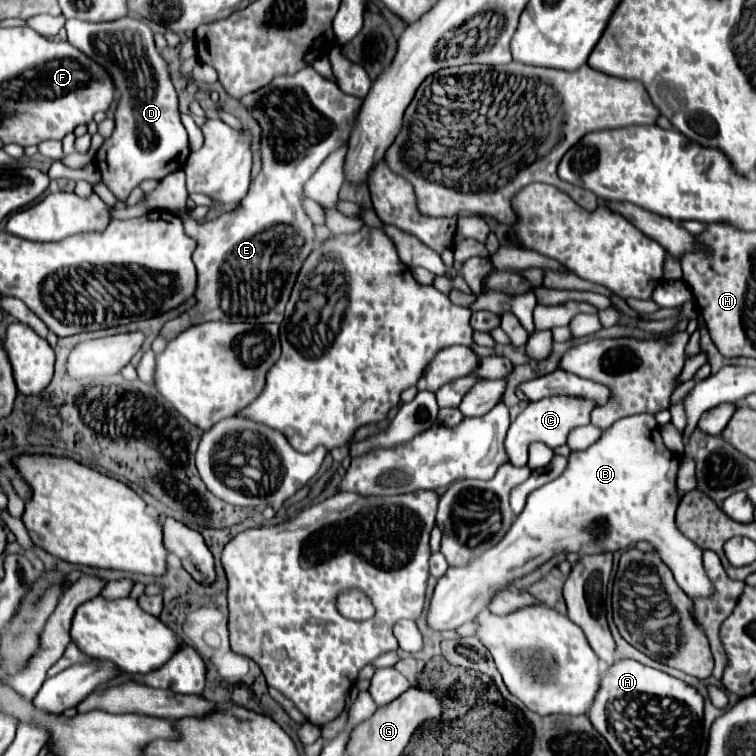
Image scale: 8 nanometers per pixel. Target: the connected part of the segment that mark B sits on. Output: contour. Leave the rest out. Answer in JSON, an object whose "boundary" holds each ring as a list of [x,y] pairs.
{"boundary":[[[637,414],[617,420],[587,450],[571,452],[567,468],[559,478],[529,494],[525,510],[497,546],[467,566],[449,568],[437,580],[427,610],[427,626],[433,630],[455,630],[471,622],[477,612],[487,608],[497,590],[535,570],[555,554],[615,552],[641,540],[653,546],[687,596],[711,596],[713,584],[701,564],[703,550],[685,538],[675,524],[675,512],[681,502],[677,492],[679,466],[681,460],[661,440],[655,416]]]}

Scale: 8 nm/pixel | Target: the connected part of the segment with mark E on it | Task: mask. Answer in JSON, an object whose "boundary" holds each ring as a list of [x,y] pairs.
{"boundary":[[[305,66],[293,76],[275,78],[265,88],[241,98],[241,102],[249,108],[251,116],[263,128],[263,142],[261,142],[263,168],[261,174],[251,182],[247,196],[241,200],[241,204],[235,210],[225,212],[215,220],[201,222],[195,226],[195,232],[191,232],[191,236],[197,242],[197,250],[193,254],[193,262],[197,266],[197,290],[195,290],[197,304],[195,308],[189,308],[181,316],[169,320],[161,328],[161,336],[167,342],[175,340],[175,336],[185,332],[187,328],[209,320],[251,322],[251,324],[257,322],[279,324],[283,320],[285,304],[289,300],[297,272],[315,246],[313,222],[309,220],[309,216],[301,206],[303,184],[311,178],[311,174],[315,174],[319,164],[331,152],[335,152],[341,144],[347,142],[357,110],[361,108],[359,98],[341,92],[341,88],[335,82],[323,78],[311,66]]]}

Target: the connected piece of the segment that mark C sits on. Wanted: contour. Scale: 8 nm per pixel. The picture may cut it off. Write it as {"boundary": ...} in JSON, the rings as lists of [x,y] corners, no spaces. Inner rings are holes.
{"boundary":[[[549,396],[539,402],[531,402],[511,424],[507,438],[505,438],[505,448],[509,454],[511,464],[515,466],[525,466],[529,458],[529,444],[533,442],[543,442],[549,448],[557,448],[567,442],[567,434],[577,428],[589,424],[589,414],[595,408],[593,400],[581,398],[581,396]]]}

